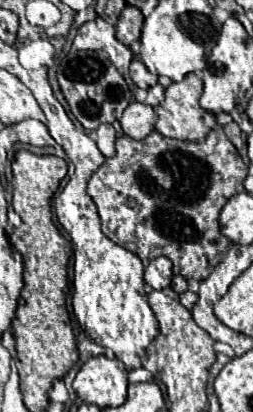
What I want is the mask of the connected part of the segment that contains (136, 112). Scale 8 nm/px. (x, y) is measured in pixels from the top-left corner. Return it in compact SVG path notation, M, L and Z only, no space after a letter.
M133 101L123 117L121 117L121 127L125 131L125 135L129 135L131 139L145 139L153 127L155 127L155 121L157 121L157 113L153 111L153 107L149 107L147 103L139 103L139 101Z

